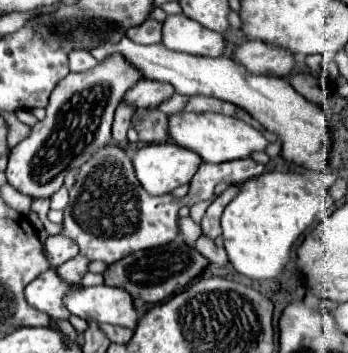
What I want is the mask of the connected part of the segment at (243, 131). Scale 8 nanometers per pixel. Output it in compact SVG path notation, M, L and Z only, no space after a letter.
M178 112L170 116L170 138L184 146L190 148L192 152L200 154L204 162L210 164L220 164L220 162L230 162L230 160L240 160L248 158L254 152L264 150L270 142L264 138L262 130L256 130L254 126L246 124L240 118L218 114L218 112L204 112L204 114L194 114L194 112Z

